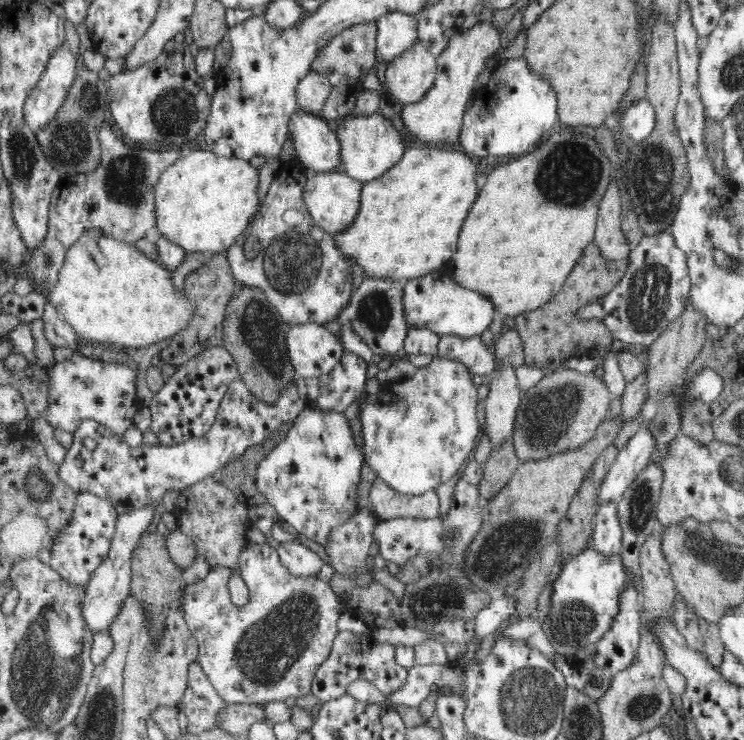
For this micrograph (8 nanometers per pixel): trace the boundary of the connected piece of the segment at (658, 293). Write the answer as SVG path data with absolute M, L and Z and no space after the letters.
M670 232L652 234L652 236L645 236L634 249L629 250L629 255L627 258L627 269L624 274L616 284L608 290L604 295L594 299L591 303L584 305L580 310L578 310L579 319L596 319L596 321L602 322L613 336L613 340L617 347L627 348L630 345L640 345L646 348L648 351L649 346L654 343L665 331L669 330L672 326L672 322L676 322L676 319L680 318L684 314L683 309L686 308L686 302L691 291L691 278L689 277L689 268L685 258L685 254L681 252L679 248L675 245L675 240L673 240Z

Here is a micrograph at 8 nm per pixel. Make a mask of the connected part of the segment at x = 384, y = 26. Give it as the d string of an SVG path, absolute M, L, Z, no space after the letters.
M388 12L376 20L376 53L380 67L390 64L419 40L417 17L403 12Z

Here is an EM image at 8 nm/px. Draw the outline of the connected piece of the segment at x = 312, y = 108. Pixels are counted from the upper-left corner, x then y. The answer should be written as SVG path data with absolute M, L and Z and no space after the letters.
M315 72L302 78L295 90L298 107L317 116L321 113L330 93L331 86L328 78Z

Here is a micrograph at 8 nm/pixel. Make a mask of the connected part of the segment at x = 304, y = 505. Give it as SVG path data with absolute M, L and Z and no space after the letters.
M304 407L284 441L257 464L255 485L283 522L326 546L330 532L350 522L359 510L357 488L362 465L360 447L354 442L345 414Z

